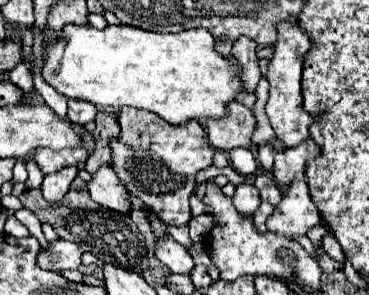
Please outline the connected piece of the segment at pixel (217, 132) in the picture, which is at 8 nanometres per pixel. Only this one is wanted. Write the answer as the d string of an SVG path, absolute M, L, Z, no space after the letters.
M233 101L225 119L207 121L207 137L215 149L233 151L237 147L251 147L251 135L255 127L255 115L243 103Z

